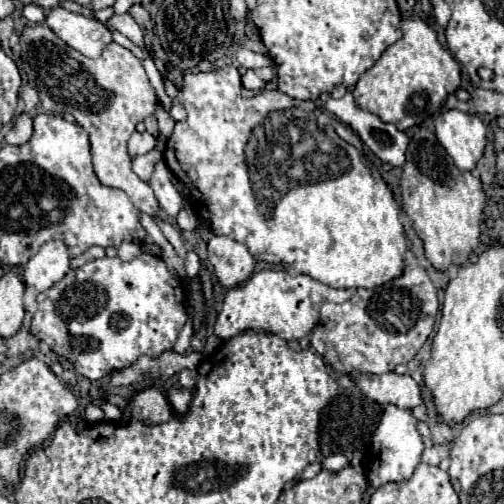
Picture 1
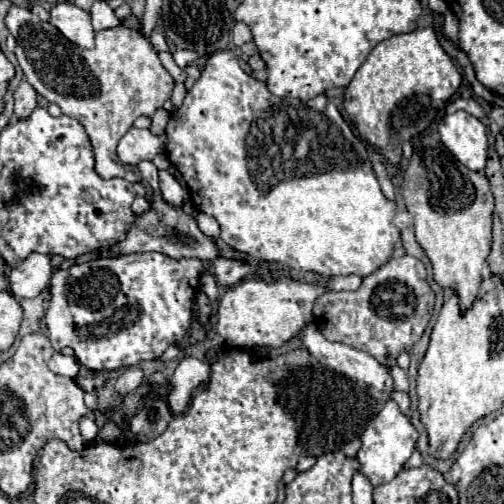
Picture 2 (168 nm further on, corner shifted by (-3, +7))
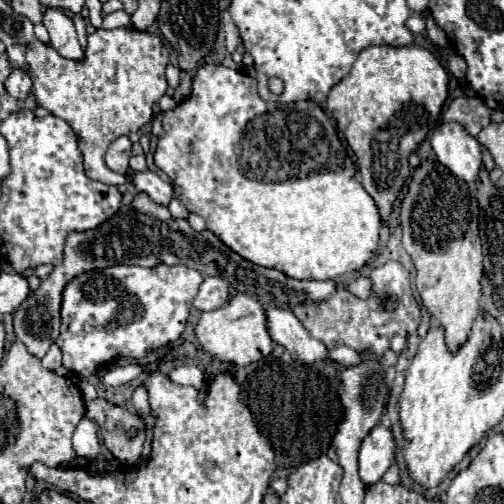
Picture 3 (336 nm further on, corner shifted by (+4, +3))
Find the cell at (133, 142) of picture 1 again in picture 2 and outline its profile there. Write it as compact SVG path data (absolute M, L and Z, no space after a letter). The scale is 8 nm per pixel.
M131 128L117 146L117 156L123 164L139 164L143 160L153 160L157 154L166 148L168 139L166 134L155 136L151 130Z

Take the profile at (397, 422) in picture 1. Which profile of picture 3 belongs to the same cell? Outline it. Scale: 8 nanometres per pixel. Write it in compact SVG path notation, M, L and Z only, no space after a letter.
M376 424L370 434L362 440L358 462L360 462L360 478L366 486L376 484L384 472L394 462L396 454L396 440L390 428Z

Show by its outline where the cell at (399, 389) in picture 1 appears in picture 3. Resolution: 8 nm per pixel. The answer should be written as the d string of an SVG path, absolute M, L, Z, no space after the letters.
M268 308L266 316L272 340L284 346L294 360L300 360L304 364L328 360L328 348L320 344L320 340L312 338L310 332L304 328L304 324L300 324L300 320L290 310Z

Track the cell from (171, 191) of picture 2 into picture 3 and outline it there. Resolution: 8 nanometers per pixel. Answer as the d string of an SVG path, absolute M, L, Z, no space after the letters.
M136 172L134 174L134 186L140 192L146 192L158 204L168 204L174 196L172 186L154 172Z

